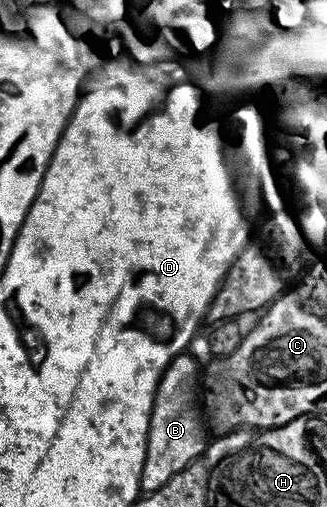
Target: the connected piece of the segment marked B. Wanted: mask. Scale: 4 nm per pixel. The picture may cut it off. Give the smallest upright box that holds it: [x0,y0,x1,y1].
[141,352,207,491]

